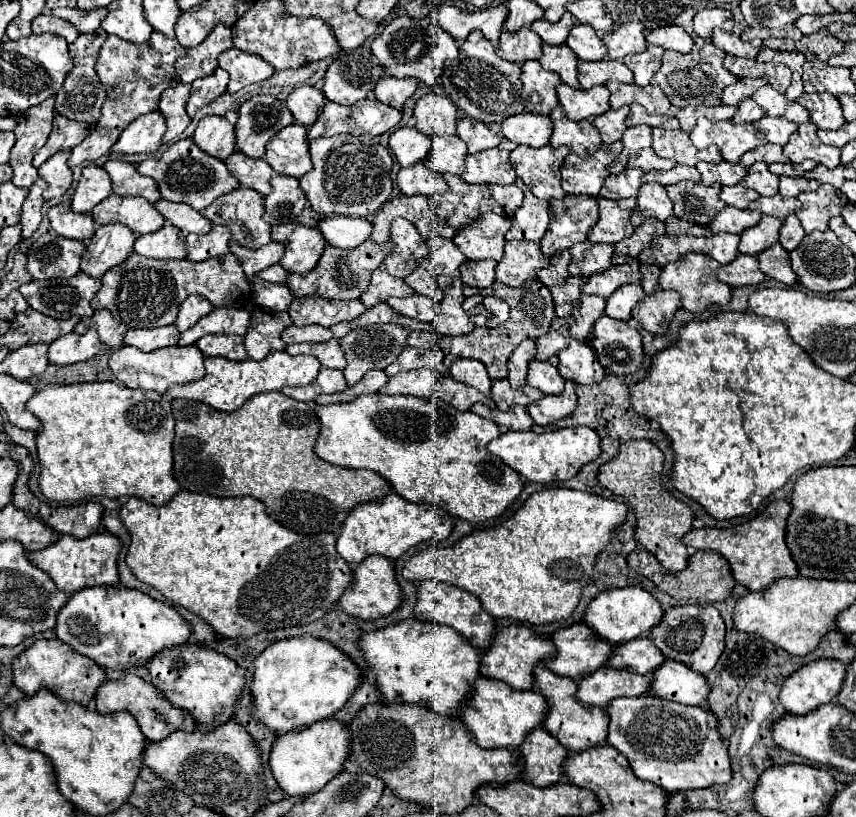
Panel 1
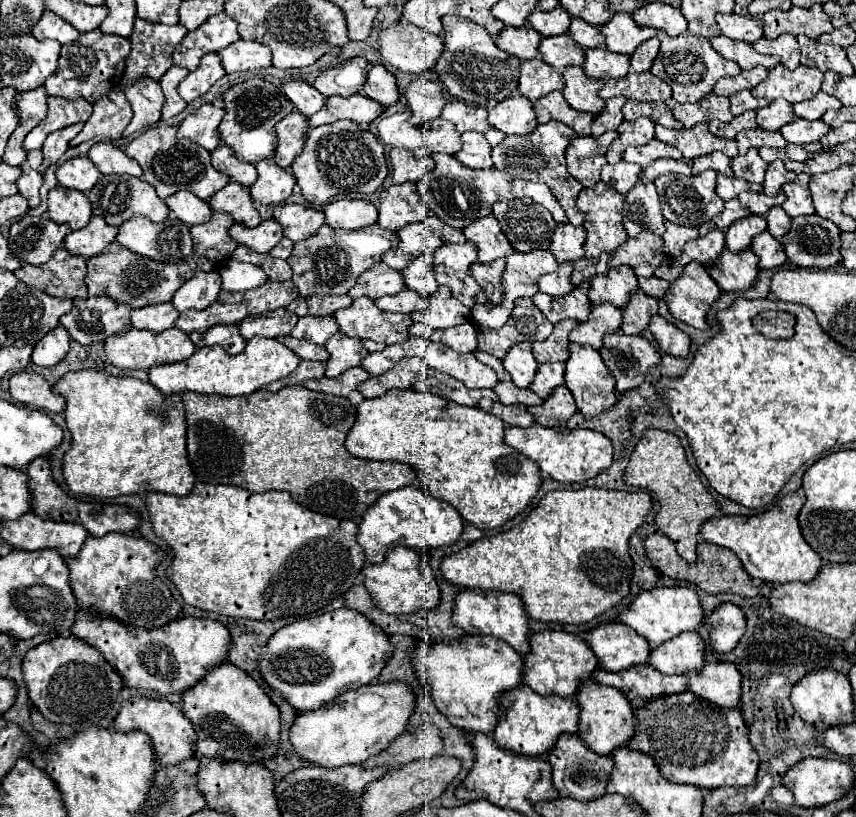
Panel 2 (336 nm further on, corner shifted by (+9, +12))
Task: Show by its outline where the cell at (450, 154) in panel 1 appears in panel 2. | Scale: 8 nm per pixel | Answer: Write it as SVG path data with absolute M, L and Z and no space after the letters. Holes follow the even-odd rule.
M442 118L426 122L420 128L426 138L426 144L416 150L416 156L432 156L436 152L456 154L462 146L462 140L460 140L460 134L456 132L456 128Z

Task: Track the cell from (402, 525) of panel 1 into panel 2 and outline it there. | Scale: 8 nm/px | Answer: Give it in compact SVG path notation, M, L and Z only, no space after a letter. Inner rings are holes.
M406 486L380 496L366 510L358 528L358 544L364 548L370 564L382 564L390 546L402 544L406 548L442 548L454 544L460 538L462 528L464 520L452 504L434 498L420 486Z

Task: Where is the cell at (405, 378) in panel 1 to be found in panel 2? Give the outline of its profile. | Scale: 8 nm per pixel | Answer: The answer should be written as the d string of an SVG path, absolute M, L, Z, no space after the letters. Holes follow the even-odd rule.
M400 358L400 362L396 362L396 366L392 366L392 370L380 374L380 376L372 376L368 378L368 382L362 382L358 386L358 392L364 398L376 398L382 396L390 390L408 390L412 388L422 374L426 374L430 370L428 362L424 362L424 358Z

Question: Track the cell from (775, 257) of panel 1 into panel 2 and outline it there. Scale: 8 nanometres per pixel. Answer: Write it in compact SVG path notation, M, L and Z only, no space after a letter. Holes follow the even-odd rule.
M768 232L764 234L758 234L754 240L752 240L752 246L750 250L758 256L760 260L760 268L778 268L786 262L786 254L784 254L784 248L782 244Z

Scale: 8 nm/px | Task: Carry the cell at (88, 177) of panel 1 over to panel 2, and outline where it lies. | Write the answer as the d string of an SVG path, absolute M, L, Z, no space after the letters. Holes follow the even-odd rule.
M88 156L72 158L72 160L64 162L64 164L60 164L58 170L56 170L56 178L58 178L60 186L66 188L66 190L88 192L96 184L98 176L100 176L100 172L90 162Z

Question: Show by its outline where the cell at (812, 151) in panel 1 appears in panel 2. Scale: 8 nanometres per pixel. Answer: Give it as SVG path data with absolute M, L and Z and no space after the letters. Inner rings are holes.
M794 120L780 128L782 136L788 144L808 144L820 140L824 134L830 132L830 126L822 120Z

